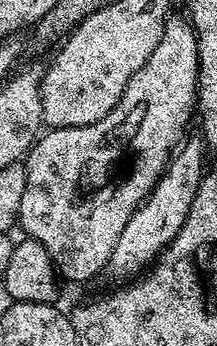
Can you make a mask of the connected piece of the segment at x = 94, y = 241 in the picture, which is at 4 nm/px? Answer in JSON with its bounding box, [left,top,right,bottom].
[17,16,197,282]

